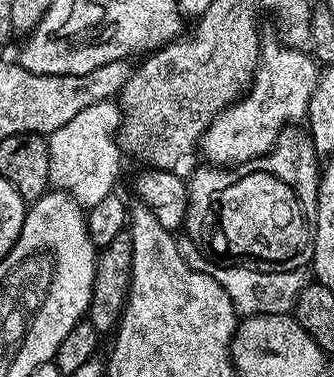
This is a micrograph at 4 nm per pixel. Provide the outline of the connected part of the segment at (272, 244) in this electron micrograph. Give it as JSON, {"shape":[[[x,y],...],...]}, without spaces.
{"shape":[[[268,170],[235,177],[218,197],[218,226],[230,253],[256,258],[258,262],[284,262],[292,257],[304,240],[302,207],[295,192]]]}

